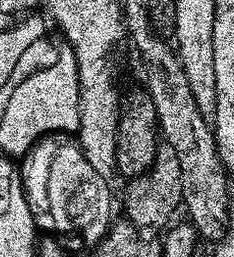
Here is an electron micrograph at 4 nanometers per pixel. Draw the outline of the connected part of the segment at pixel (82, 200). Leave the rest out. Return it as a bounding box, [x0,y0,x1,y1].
[19,131,109,235]

